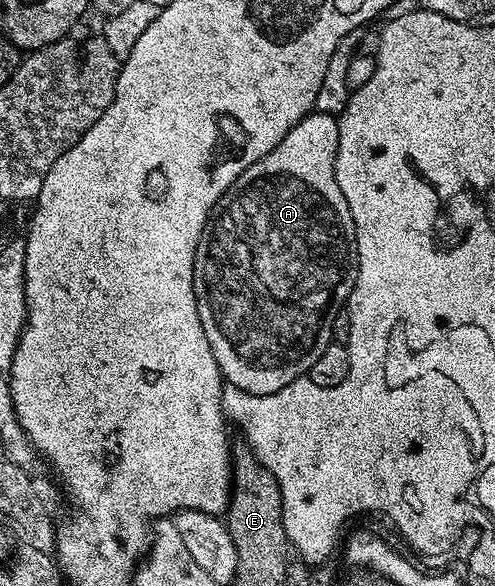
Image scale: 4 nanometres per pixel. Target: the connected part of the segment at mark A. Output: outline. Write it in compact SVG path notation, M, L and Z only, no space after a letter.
M311 113L267 153L251 169L247 169L223 193L223 197L213 207L201 240L195 253L193 262L193 288L199 309L199 321L203 321L203 333L211 345L211 353L215 353L215 361L221 370L222 380L228 386L238 387L252 395L270 395L287 385L291 381L302 378L315 365L319 353L327 349L327 345L334 338L333 322L337 319L337 311L333 303L348 304L349 295L353 292L355 277L357 276L357 242L355 241L355 221L351 221L351 209L347 209L347 197L339 190L339 181L335 181L335 157L339 145L339 125L337 119L331 115Z

